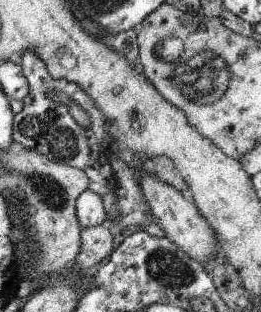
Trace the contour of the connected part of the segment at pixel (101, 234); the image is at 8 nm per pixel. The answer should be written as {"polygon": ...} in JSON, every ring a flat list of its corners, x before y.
{"polygon":[[103,224,85,228,82,237,80,256,77,256,77,267,81,269,91,269,103,259,107,259,113,251,113,236]]}

